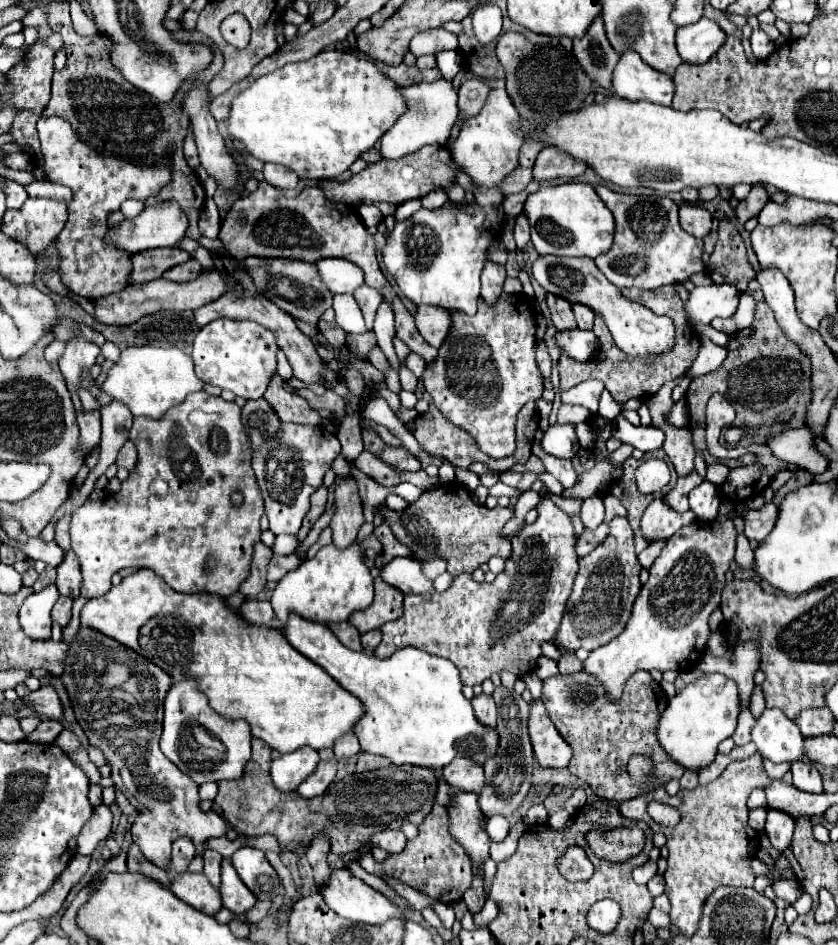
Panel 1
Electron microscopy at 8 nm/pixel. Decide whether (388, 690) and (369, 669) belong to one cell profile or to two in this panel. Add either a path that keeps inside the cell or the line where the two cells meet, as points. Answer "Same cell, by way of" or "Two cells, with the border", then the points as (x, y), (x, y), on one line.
Same cell, by way of (383, 676)

